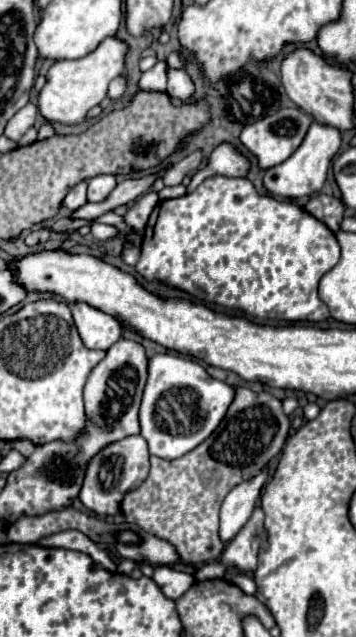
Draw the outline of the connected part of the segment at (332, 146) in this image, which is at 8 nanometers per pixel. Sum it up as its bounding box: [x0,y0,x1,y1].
[264,123,340,199]

